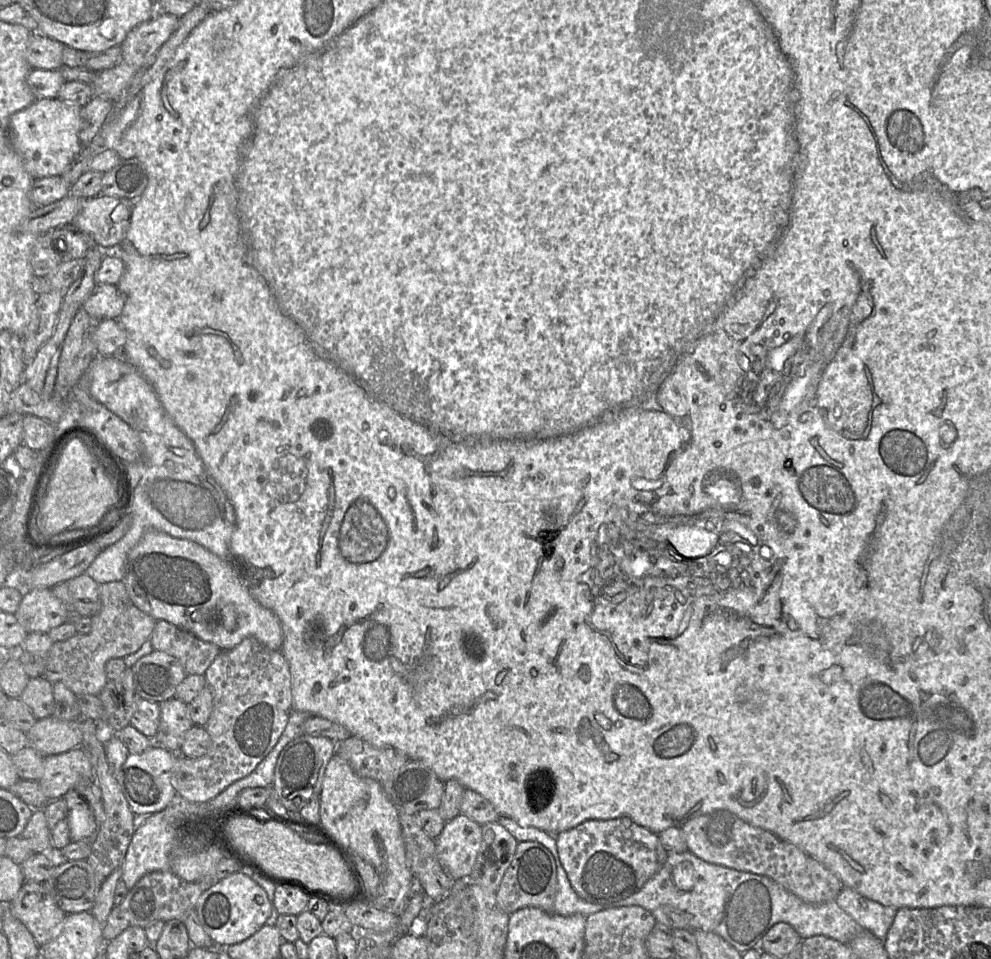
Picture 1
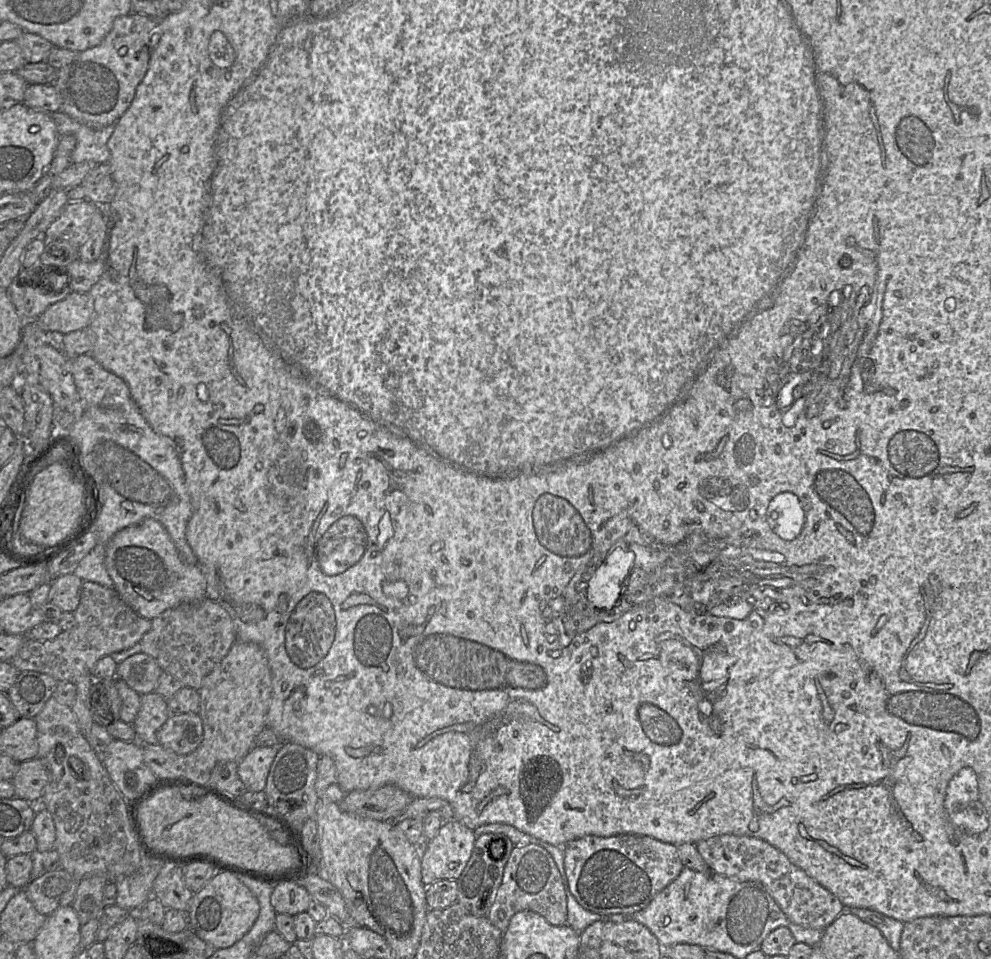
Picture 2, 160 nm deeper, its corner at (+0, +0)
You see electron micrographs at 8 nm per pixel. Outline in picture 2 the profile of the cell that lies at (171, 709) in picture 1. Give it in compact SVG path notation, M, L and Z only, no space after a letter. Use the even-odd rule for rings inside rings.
M152 692L141 695L140 710L132 726L139 743L158 744L157 733L170 717L167 700Z

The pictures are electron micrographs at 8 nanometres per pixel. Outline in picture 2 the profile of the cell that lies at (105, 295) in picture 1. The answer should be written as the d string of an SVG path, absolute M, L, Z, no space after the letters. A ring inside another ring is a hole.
M71 292L49 306L35 321L47 333L68 334L86 329L93 318L93 304L88 293Z

